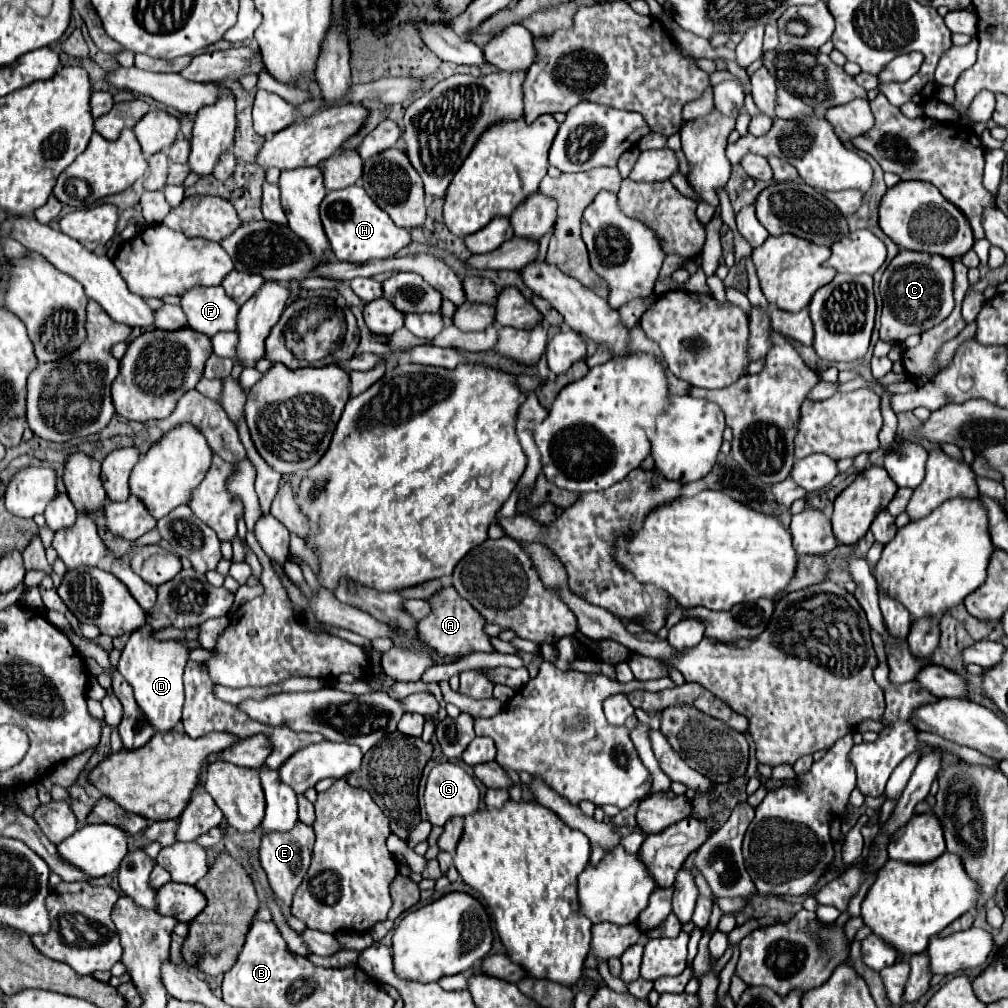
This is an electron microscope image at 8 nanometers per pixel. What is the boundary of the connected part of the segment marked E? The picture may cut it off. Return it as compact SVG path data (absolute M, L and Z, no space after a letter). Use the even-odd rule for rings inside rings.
M296 824L292 832L272 832L272 836L262 836L260 864L268 876L276 900L280 900L286 906L292 906L292 896L296 894L296 888L302 884L304 874L308 872L312 846L314 846L314 830L308 828L306 824Z

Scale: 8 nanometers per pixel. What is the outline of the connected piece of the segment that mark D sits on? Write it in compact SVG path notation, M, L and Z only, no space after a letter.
M148 624L136 634L132 634L122 650L118 672L126 678L126 682L134 690L134 698L138 708L144 712L148 724L156 732L170 732L180 722L182 704L184 704L184 688L182 674L188 662L188 648L174 640L152 640L152 628Z

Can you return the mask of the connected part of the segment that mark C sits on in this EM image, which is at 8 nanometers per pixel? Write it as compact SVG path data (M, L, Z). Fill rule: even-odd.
M900 250L882 274L882 326L880 340L888 344L902 344L912 334L922 334L940 324L954 308L952 298L952 262L938 254Z

